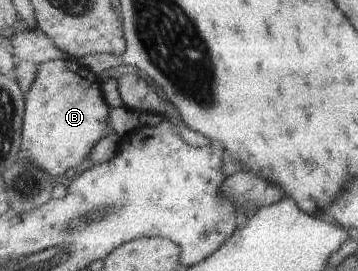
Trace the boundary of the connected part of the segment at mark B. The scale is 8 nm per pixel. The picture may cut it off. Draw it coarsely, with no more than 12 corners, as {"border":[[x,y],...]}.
{"border":[[38,65],[23,146],[52,178],[114,132],[100,78]]}

